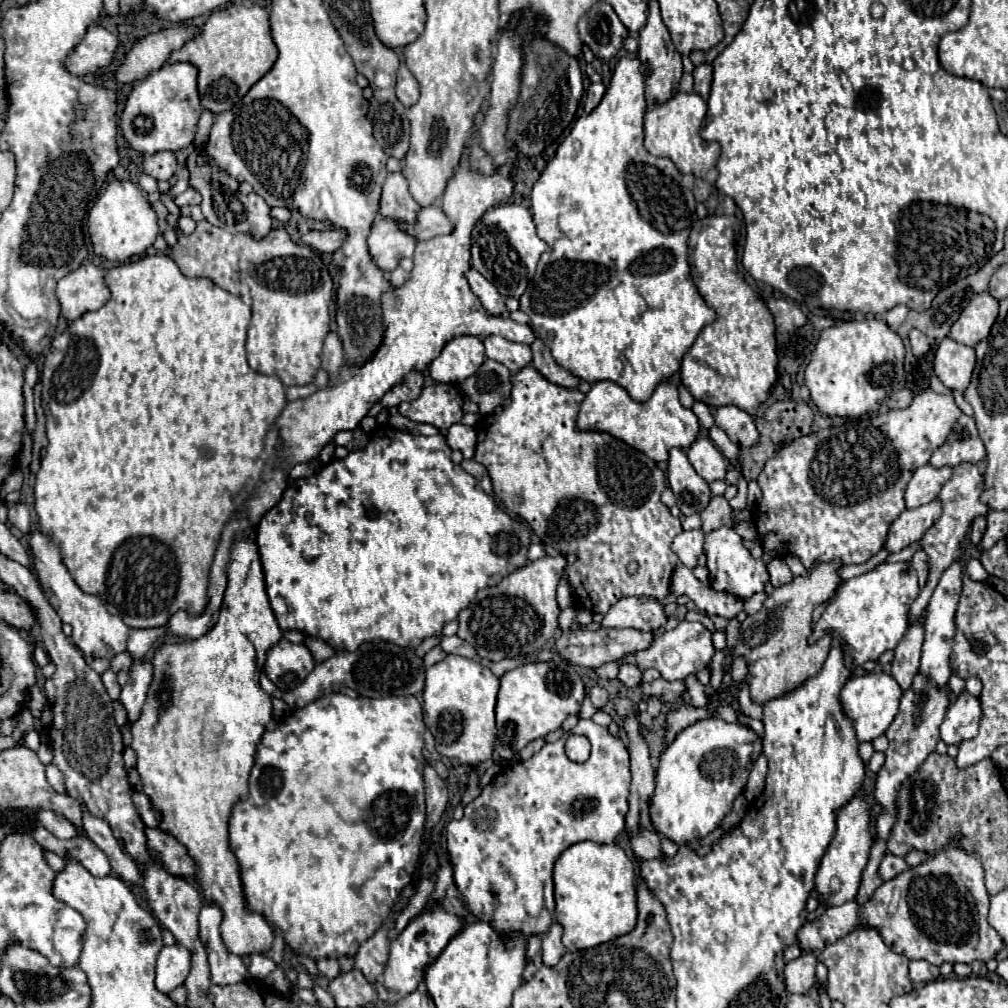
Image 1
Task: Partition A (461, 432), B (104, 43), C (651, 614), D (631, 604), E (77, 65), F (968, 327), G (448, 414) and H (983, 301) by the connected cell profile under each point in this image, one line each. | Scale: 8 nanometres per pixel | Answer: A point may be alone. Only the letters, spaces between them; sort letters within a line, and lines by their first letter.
A
B E
C D
F H
G

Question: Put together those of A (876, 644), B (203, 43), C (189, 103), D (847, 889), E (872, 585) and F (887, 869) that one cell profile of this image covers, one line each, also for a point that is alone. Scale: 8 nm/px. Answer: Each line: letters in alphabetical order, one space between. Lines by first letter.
A E
B
C
D
F

